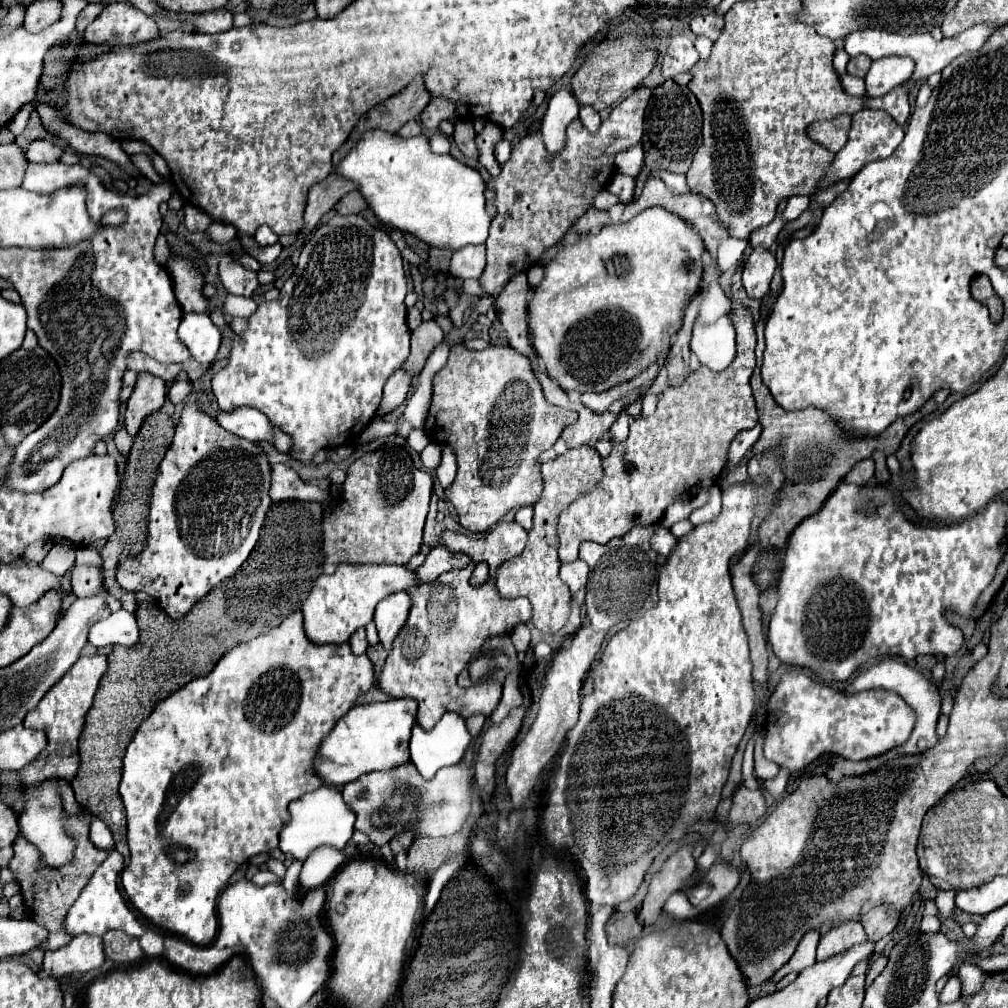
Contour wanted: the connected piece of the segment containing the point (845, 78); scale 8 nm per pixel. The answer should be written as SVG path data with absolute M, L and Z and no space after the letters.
M845 73L845 75L841 75L839 79L841 79L843 89L845 89L849 95L853 95L853 97L863 97L863 95L865 95L865 83L863 83L861 77L855 77L855 75Z

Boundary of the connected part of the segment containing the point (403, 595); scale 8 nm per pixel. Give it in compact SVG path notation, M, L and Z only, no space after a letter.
M407 591L393 593L377 605L373 621L377 625L381 645L387 653L393 647L393 639L397 637L397 633L405 625L407 617L409 617L409 609L411 609L411 599L409 599Z

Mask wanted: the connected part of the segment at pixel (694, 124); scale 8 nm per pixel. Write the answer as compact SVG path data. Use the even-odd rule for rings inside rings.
M667 79L663 85L653 89L651 101L647 105L645 135L643 135L645 167L637 175L635 197L639 195L639 191L647 179L647 161L649 161L651 169L665 167L667 171L673 171L673 173L687 173L691 159L693 159L693 149L699 149L699 145L701 145L701 107L689 89L683 89L673 79Z

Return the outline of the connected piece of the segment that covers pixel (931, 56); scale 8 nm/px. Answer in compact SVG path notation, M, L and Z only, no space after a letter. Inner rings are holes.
M977 25L977 27L971 27L967 31L963 31L961 35L957 37L951 37L951 39L943 39L943 41L935 41L931 37L931 33L915 33L915 35L895 35L895 33L885 33L885 31L875 31L875 29L865 29L865 31L857 31L857 33L851 33L847 39L845 39L845 51L855 57L855 55L869 55L873 59L879 59L879 57L887 57L887 55L907 55L911 59L915 59L916 68L913 72L912 78L918 81L925 81L929 75L941 71L943 67L947 67L955 57L959 57L961 53L967 53L967 51L977 51L985 41L987 37L995 31L997 27L987 27L987 25Z

